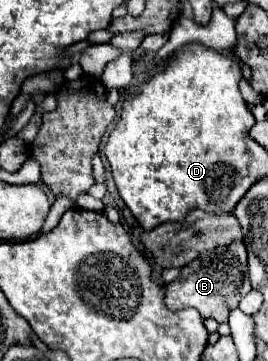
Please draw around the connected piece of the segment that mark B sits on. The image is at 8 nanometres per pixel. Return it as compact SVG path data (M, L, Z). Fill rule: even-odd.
M235 240L229 246L207 250L199 258L183 266L179 278L165 286L165 306L169 310L195 308L203 318L215 318L217 322L227 322L229 312L237 308L239 300L249 290L251 290L251 280L247 270L245 244L241 240Z

